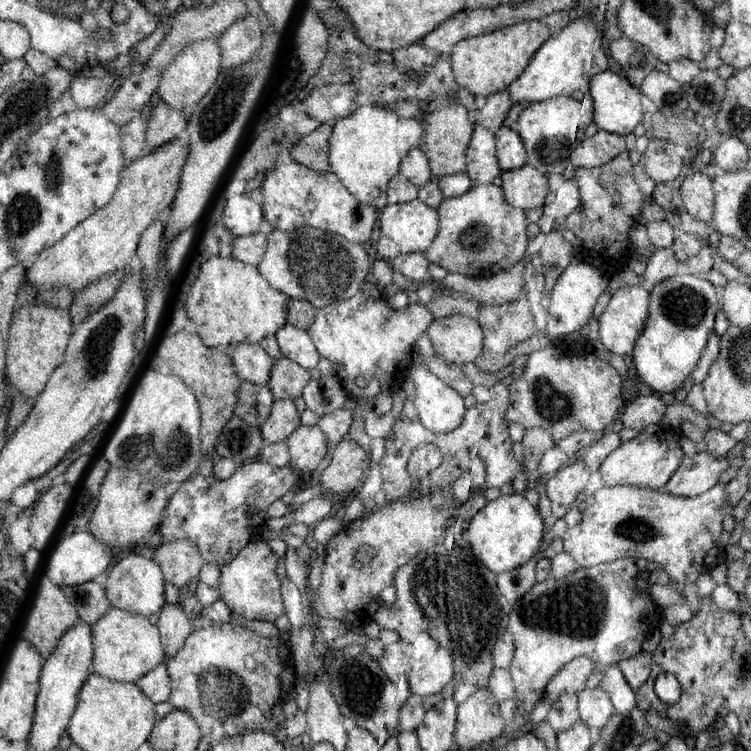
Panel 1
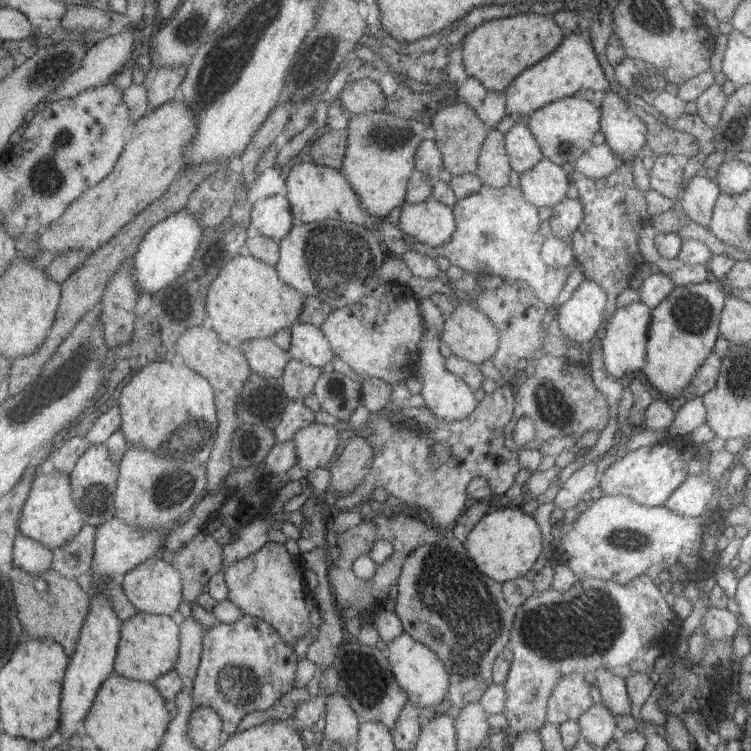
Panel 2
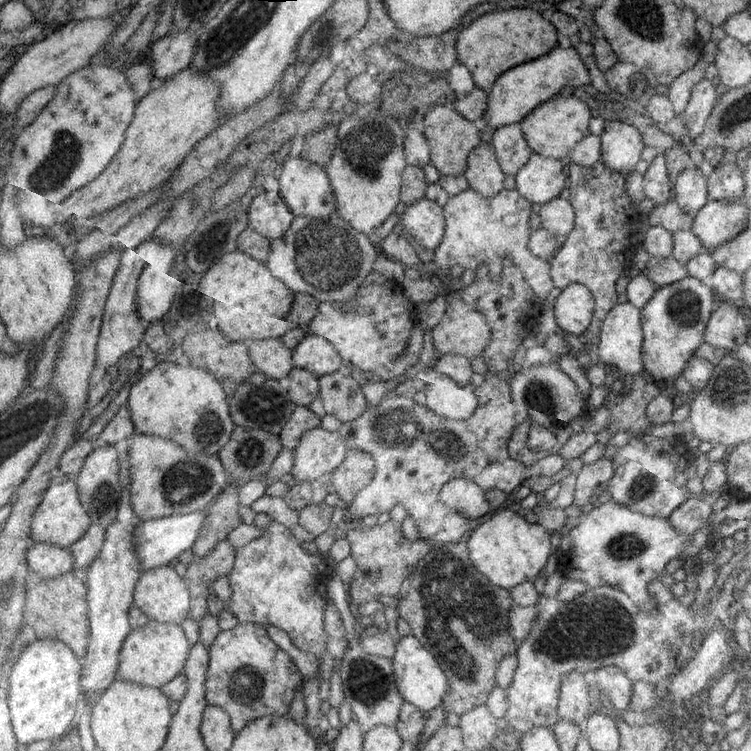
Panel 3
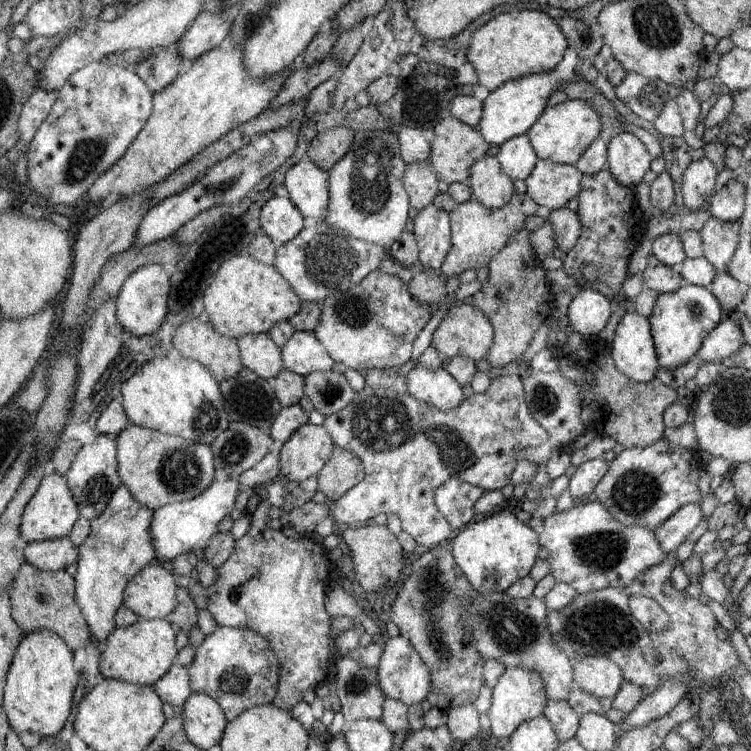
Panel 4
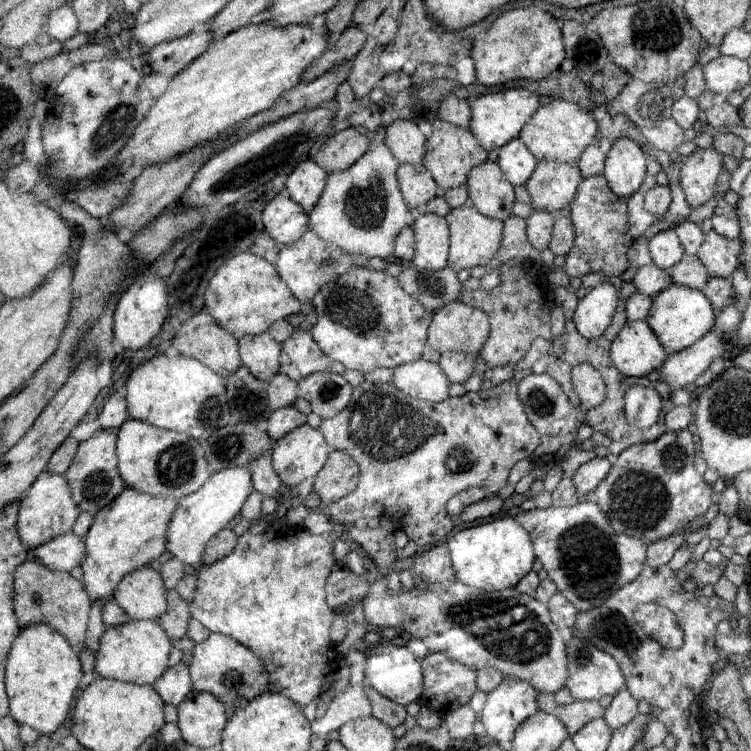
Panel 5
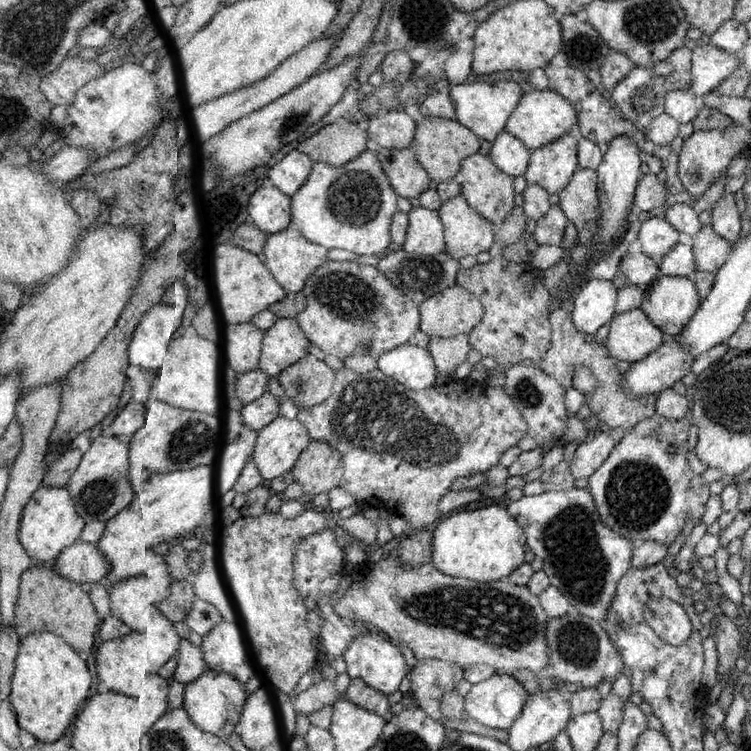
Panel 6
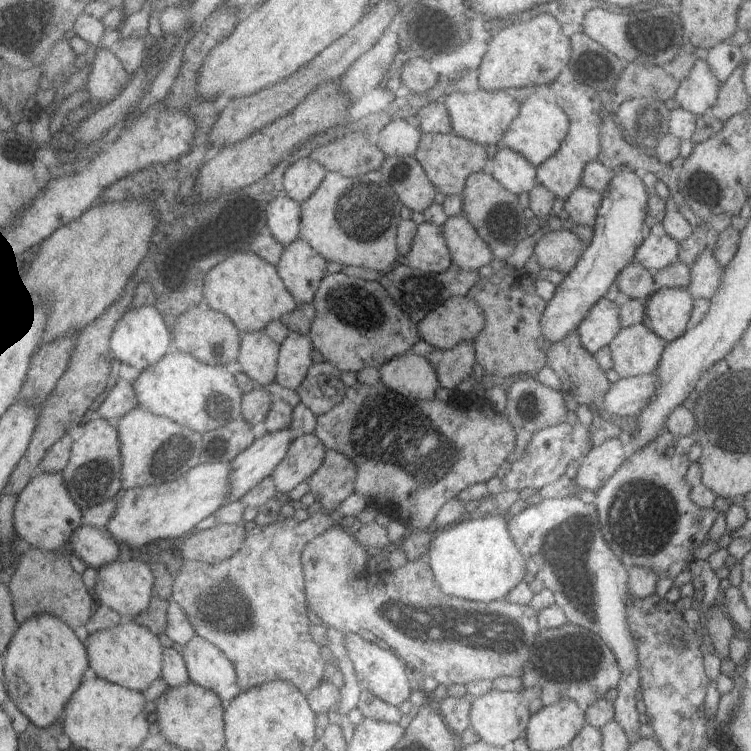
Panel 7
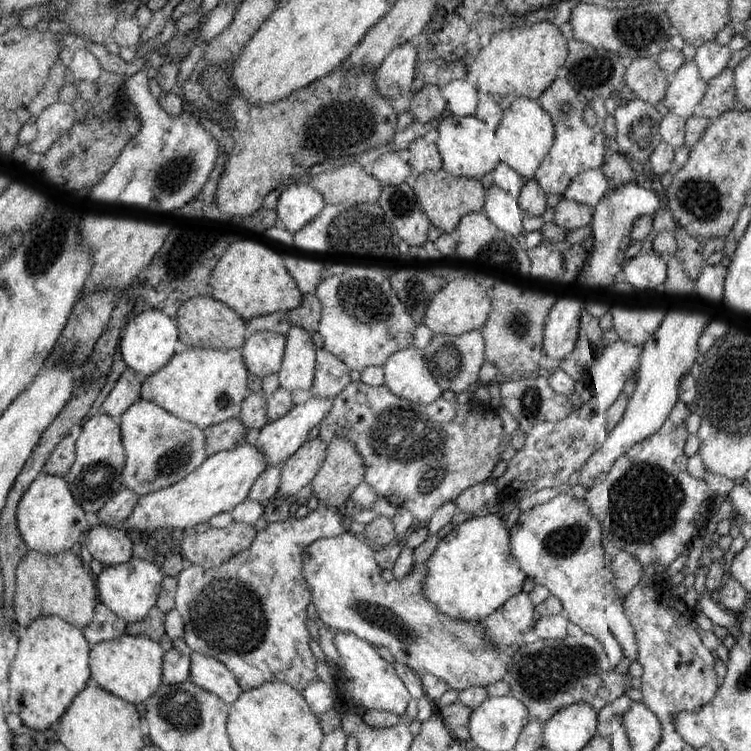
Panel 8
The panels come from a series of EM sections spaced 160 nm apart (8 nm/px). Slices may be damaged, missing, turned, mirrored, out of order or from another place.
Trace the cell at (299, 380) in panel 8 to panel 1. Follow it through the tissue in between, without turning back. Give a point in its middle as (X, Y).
(297, 345)

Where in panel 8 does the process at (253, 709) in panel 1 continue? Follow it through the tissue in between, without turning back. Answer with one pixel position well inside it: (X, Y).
(208, 673)

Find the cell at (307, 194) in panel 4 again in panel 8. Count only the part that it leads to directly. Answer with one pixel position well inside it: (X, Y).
(299, 205)

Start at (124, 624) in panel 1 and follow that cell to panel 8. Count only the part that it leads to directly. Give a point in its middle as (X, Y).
(130, 667)

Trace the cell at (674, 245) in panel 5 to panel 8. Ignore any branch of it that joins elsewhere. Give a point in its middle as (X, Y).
(643, 272)

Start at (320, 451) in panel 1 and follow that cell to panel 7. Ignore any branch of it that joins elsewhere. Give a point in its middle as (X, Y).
(307, 452)

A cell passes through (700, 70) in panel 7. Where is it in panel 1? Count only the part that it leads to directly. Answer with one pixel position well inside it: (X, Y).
(744, 45)

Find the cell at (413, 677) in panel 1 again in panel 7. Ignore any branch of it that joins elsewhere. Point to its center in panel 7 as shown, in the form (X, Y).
(382, 672)

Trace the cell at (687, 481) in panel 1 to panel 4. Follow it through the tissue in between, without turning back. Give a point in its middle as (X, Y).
(672, 534)

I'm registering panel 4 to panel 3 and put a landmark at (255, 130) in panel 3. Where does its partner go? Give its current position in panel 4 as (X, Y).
(263, 134)

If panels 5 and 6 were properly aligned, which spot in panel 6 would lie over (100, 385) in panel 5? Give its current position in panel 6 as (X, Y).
(112, 396)

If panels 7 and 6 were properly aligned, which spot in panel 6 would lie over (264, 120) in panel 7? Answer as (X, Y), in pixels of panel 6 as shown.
(245, 110)

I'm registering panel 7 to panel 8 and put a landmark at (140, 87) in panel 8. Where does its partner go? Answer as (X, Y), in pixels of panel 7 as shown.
(143, 52)

